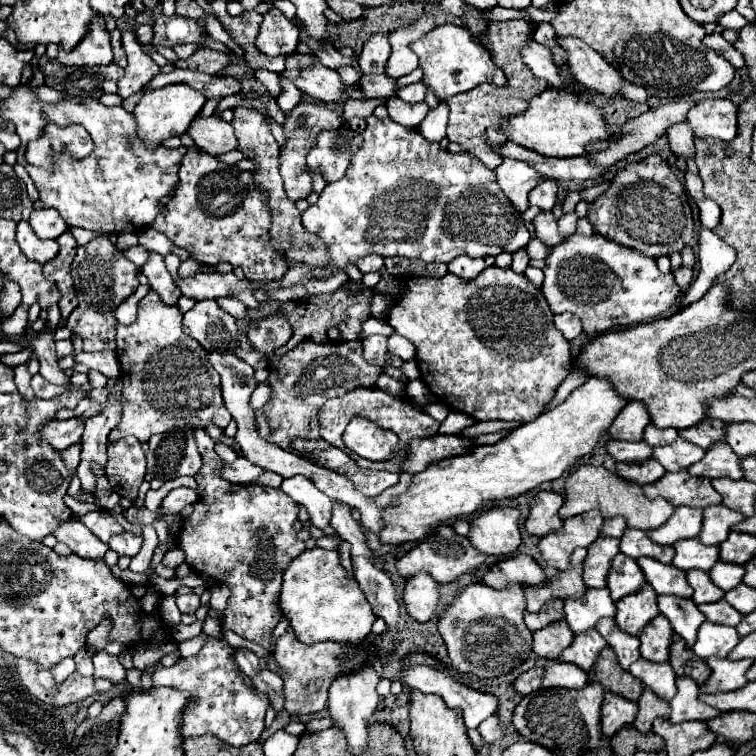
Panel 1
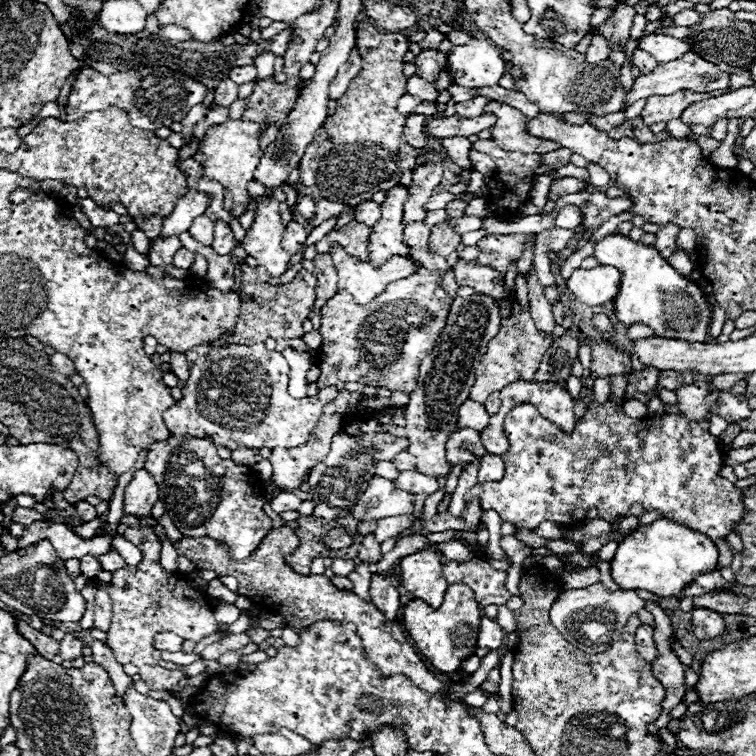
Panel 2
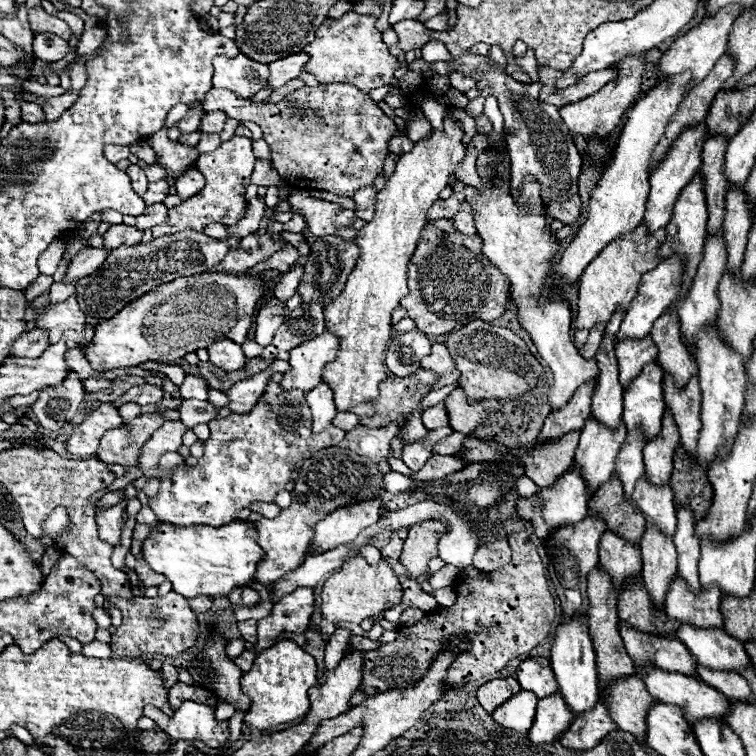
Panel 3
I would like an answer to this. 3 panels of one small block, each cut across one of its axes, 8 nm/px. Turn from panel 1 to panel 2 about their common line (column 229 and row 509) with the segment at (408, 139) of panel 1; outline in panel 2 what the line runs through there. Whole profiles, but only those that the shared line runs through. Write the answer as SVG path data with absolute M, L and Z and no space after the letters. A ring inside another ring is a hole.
M280 492L274 500L272 500L272 508L274 512L288 512L288 510L298 510L302 504L302 498L290 494L290 492Z

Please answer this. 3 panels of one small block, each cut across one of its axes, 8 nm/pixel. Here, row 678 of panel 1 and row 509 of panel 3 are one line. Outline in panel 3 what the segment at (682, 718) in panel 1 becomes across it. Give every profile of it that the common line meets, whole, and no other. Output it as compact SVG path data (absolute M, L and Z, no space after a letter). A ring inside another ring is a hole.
M678 508L678 528L674 534L674 544L678 550L678 574L690 584L692 590L700 590L698 582L698 558L700 558L700 540L694 530L692 510Z

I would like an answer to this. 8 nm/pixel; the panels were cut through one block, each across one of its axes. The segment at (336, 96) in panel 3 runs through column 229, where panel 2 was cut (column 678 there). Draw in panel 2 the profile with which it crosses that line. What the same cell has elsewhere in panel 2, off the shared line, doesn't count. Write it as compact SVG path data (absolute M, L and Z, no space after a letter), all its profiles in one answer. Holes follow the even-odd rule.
M678 90L676 94L670 94L668 98L650 98L646 108L642 110L644 118L650 118L650 124L654 122L670 122L674 118L680 118L682 110L698 100L704 100L708 96L718 96L718 92L710 94L696 94L692 90Z

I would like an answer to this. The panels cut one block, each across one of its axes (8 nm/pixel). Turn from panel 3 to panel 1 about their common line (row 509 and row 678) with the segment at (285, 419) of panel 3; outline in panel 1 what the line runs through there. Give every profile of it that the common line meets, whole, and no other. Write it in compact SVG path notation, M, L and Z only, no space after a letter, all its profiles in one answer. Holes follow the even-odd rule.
M208 636L206 644L196 656L180 658L172 668L160 668L152 674L154 688L170 686L188 696L188 704L182 710L180 736L192 738L202 734L214 734L230 746L242 748L260 738L264 732L264 714L270 706L268 694L262 690L252 690L242 680L236 666L236 650L226 642L226 638Z

